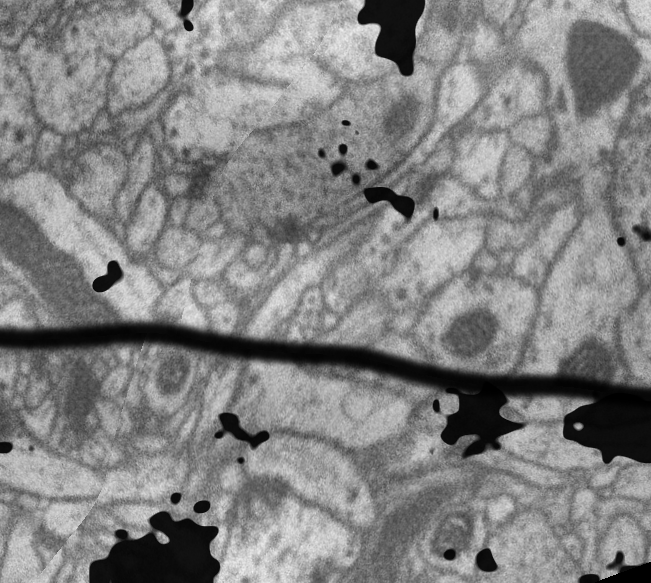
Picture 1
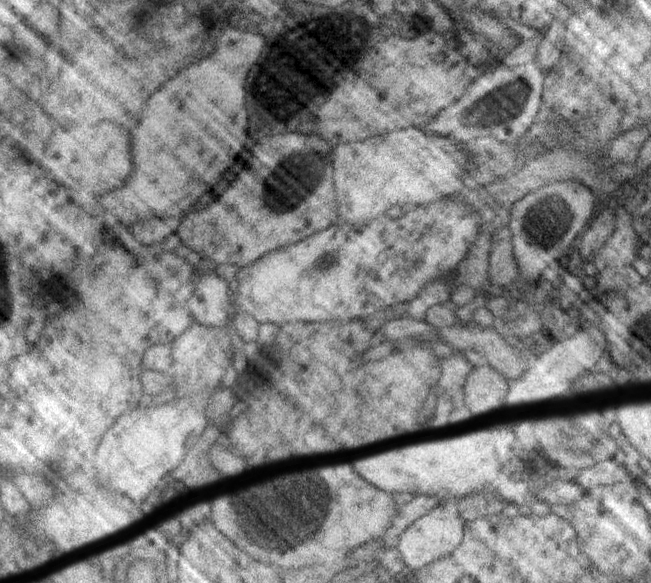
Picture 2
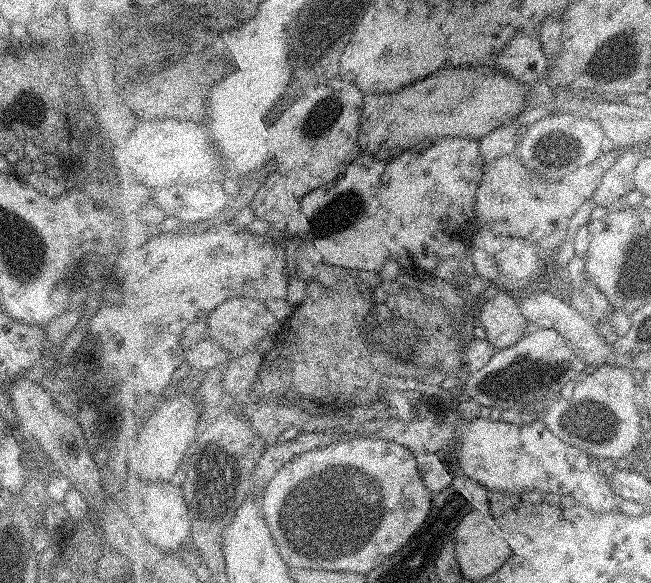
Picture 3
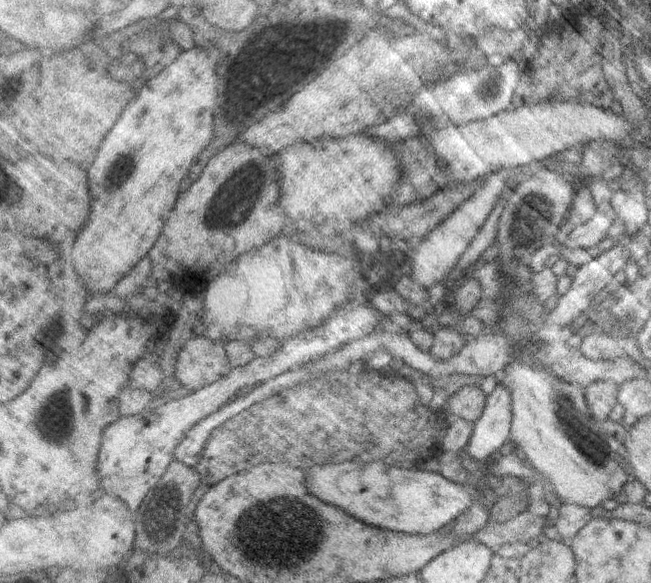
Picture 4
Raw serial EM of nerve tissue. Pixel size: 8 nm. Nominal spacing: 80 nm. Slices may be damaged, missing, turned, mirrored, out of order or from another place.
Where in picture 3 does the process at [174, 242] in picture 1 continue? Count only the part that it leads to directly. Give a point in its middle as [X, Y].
[503, 324]

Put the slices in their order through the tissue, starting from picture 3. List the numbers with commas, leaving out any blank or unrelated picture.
3, 2, 4, 1

